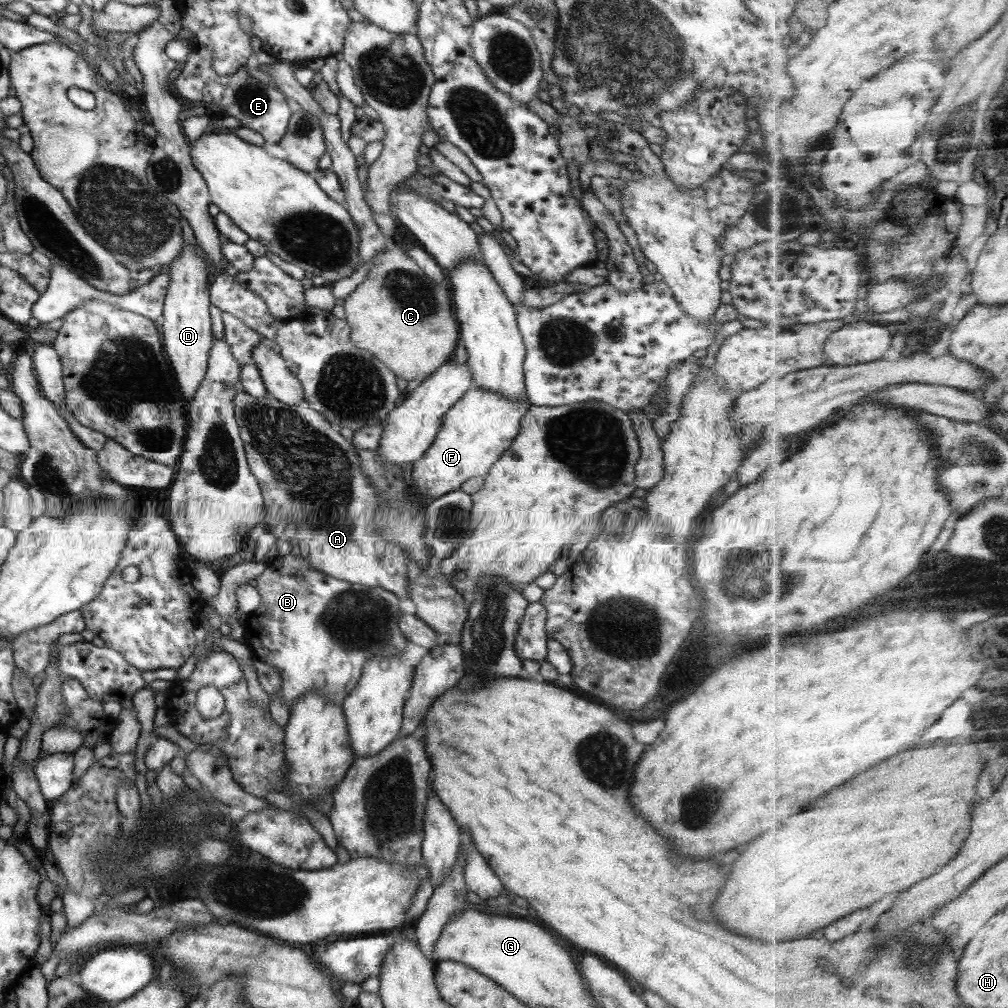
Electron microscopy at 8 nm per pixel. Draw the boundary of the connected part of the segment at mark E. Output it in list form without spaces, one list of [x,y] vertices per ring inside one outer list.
[[[193,48],[184,68],[173,78],[174,91],[185,102],[211,102],[220,104],[228,117],[239,120],[240,127],[252,129],[265,138],[266,142],[277,144],[286,133],[292,112],[286,103],[287,98],[280,90],[266,86],[252,78],[246,67],[241,67],[231,76],[219,76],[212,69],[212,58],[206,48]]]

